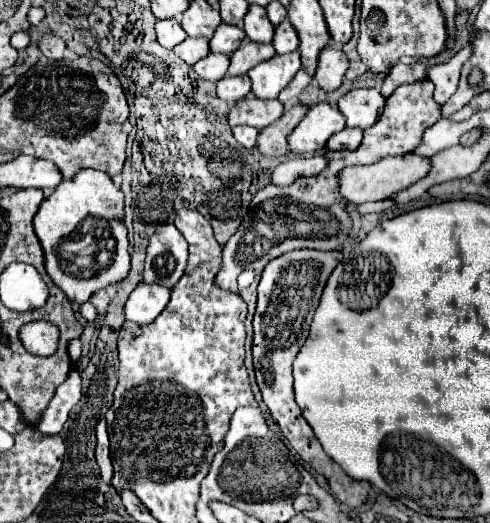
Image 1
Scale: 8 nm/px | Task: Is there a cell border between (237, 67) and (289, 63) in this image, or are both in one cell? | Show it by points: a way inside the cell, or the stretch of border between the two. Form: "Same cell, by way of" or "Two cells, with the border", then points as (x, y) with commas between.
Two cells, with the border (247, 74), (250, 70), (253, 70), (253, 67), (256, 67), (261, 63), (267, 62), (269, 59), (272, 59), (276, 54)

